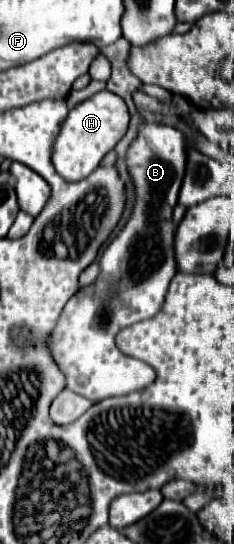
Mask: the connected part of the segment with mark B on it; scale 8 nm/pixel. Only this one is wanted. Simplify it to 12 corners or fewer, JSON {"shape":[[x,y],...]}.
{"shape":[[141,127],[133,215],[43,339],[93,403],[153,367],[115,335],[157,315],[177,273],[171,213],[187,139]]}

